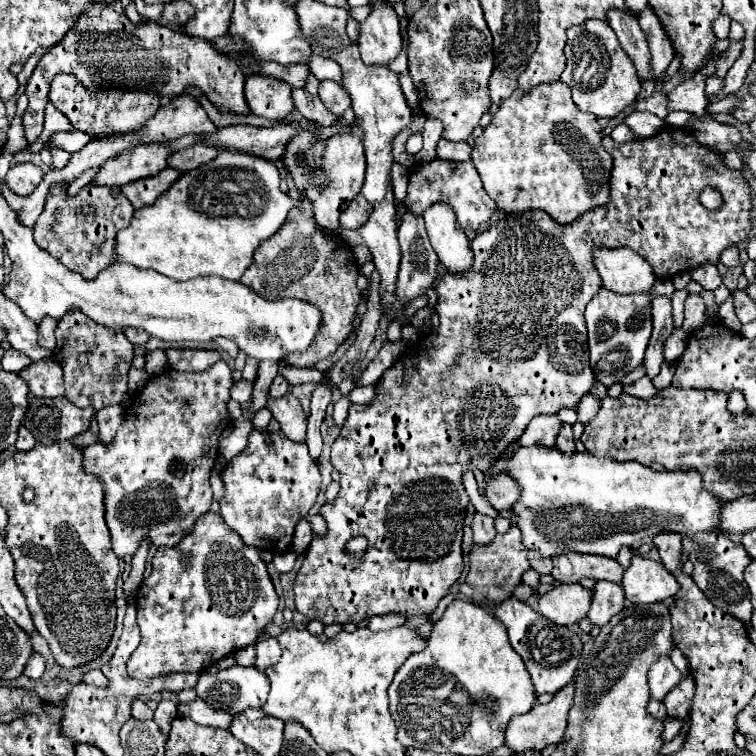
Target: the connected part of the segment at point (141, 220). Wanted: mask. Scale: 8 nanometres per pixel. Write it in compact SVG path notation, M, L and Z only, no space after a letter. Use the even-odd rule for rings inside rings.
M220 151L212 163L184 173L152 207L142 207L134 213L130 227L116 237L116 261L154 269L170 279L218 275L222 279L240 281L242 273L252 265L258 245L282 227L288 211L294 207L294 201L282 193L278 185L280 173L272 161L240 151Z

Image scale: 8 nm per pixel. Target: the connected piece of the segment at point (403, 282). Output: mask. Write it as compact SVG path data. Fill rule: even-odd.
M406 209L404 217L402 217L402 225L398 229L398 241L400 241L400 249L402 249L402 263L400 263L400 273L398 273L398 283L396 283L396 295L402 299L402 307L398 309L396 317L390 321L390 327L387 331L387 341L397 342L401 340L402 323L398 321L398 317L402 315L404 311L404 305L418 297L418 295L424 295L432 285L434 285L434 279L436 279L436 265L438 265L438 257L428 241L428 235L426 235L426 229L424 229L424 219L412 211Z

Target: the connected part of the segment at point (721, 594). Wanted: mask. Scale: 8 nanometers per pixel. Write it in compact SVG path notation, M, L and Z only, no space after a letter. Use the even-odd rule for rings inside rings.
M704 533L704 535L696 535L696 539L682 539L682 545L690 561L694 563L692 579L702 589L702 593L708 597L708 601L720 607L722 611L736 615L740 621L748 625L750 615L752 615L752 603L748 599L748 585L742 573L752 561L752 557L748 557L744 547L732 541L732 537L726 537L722 533Z

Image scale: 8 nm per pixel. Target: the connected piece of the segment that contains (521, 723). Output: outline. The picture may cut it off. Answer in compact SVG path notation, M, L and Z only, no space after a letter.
M574 683L560 689L548 705L536 705L526 715L512 719L506 731L506 745L516 753L528 749L544 749L550 743L560 743L568 727L568 711L574 703Z

